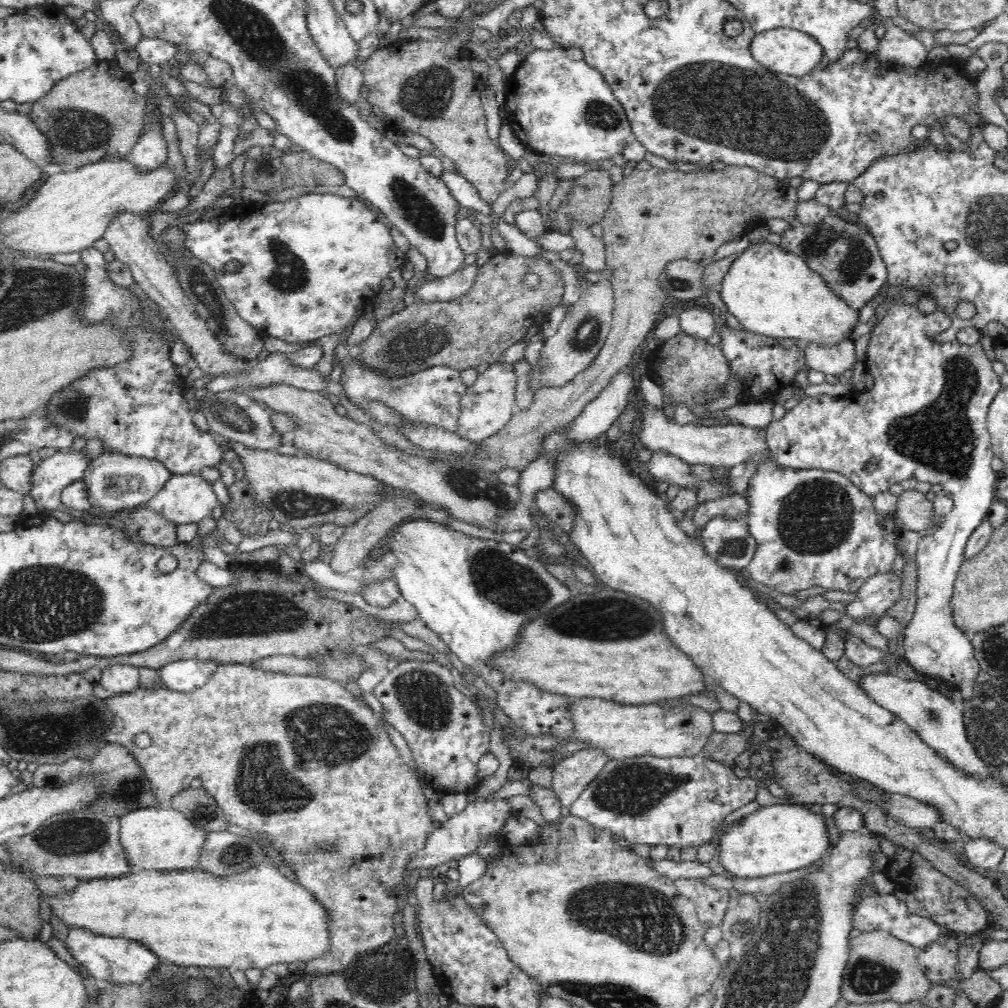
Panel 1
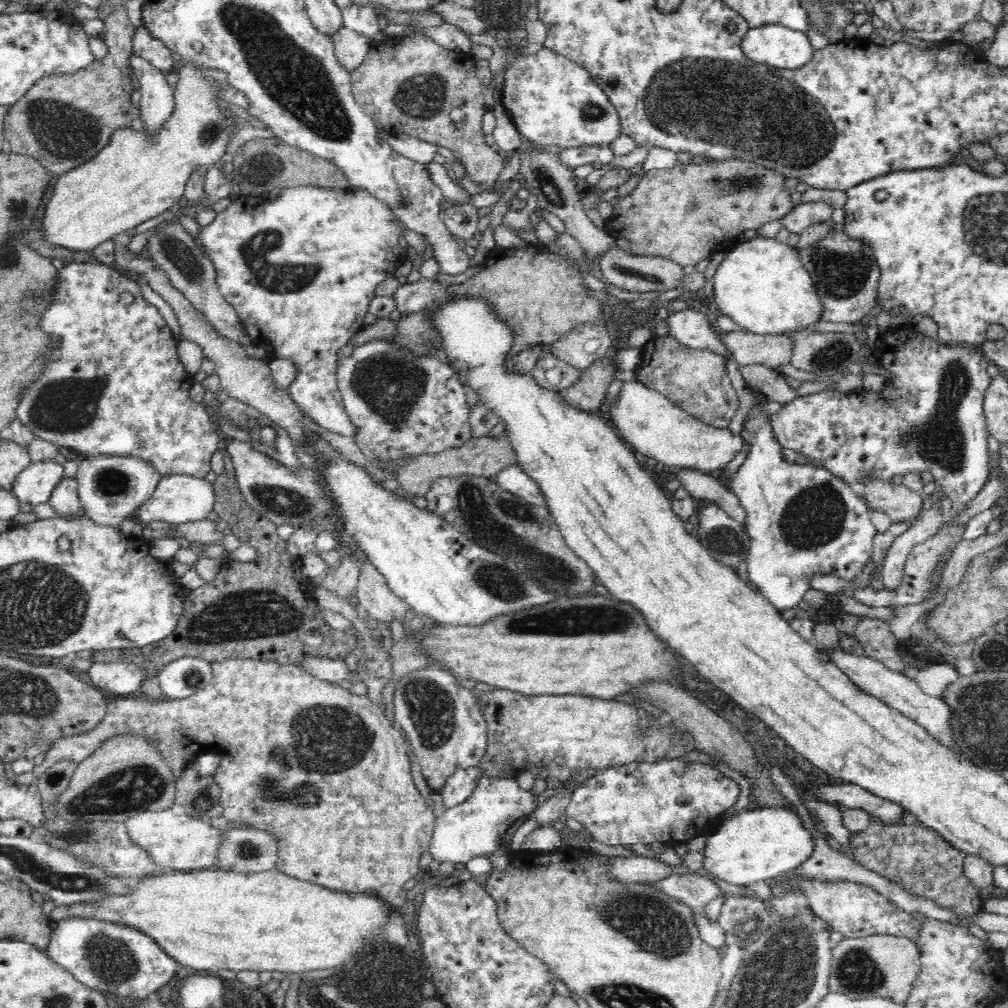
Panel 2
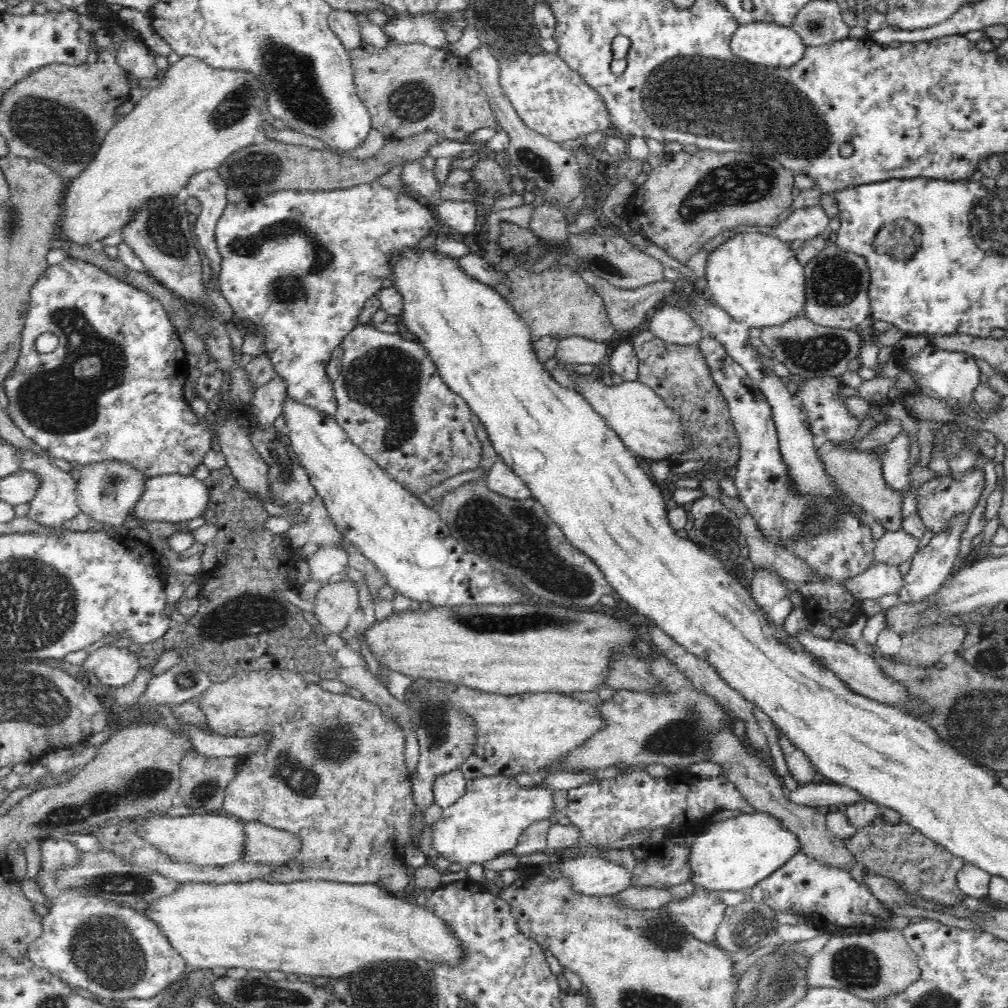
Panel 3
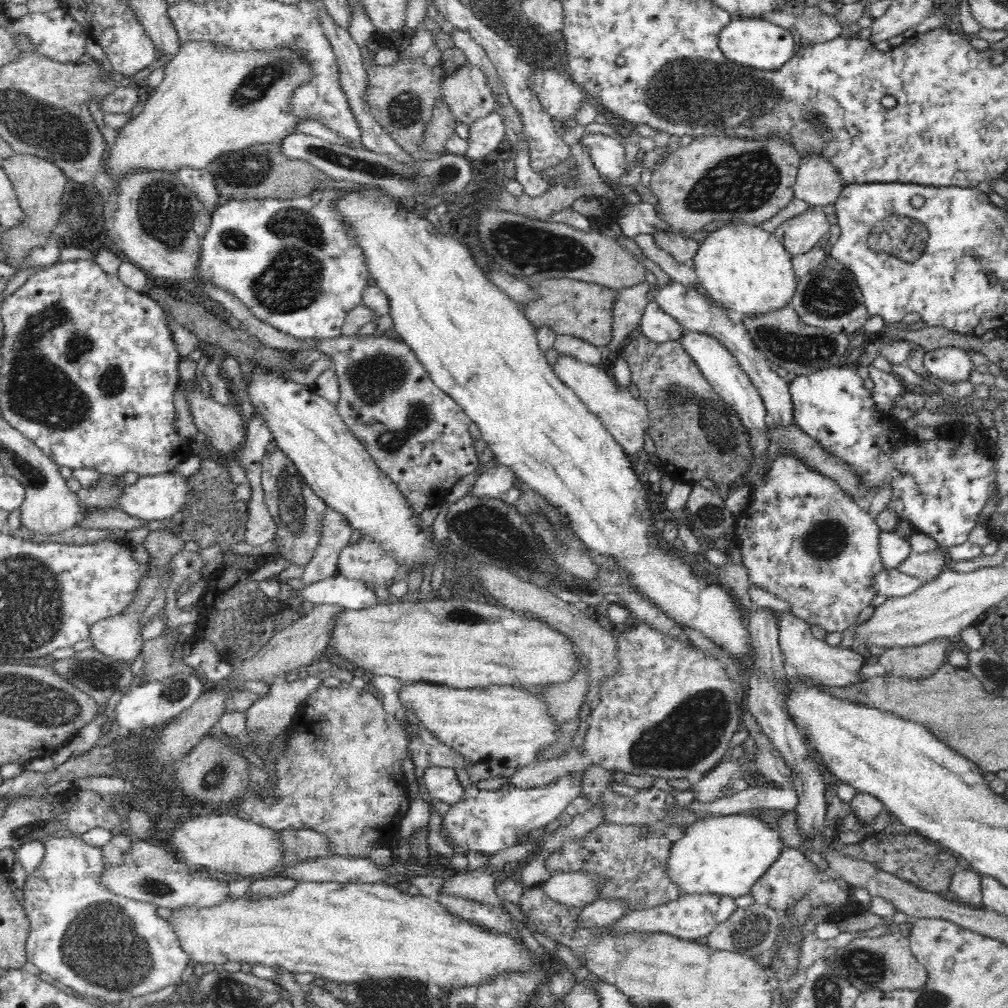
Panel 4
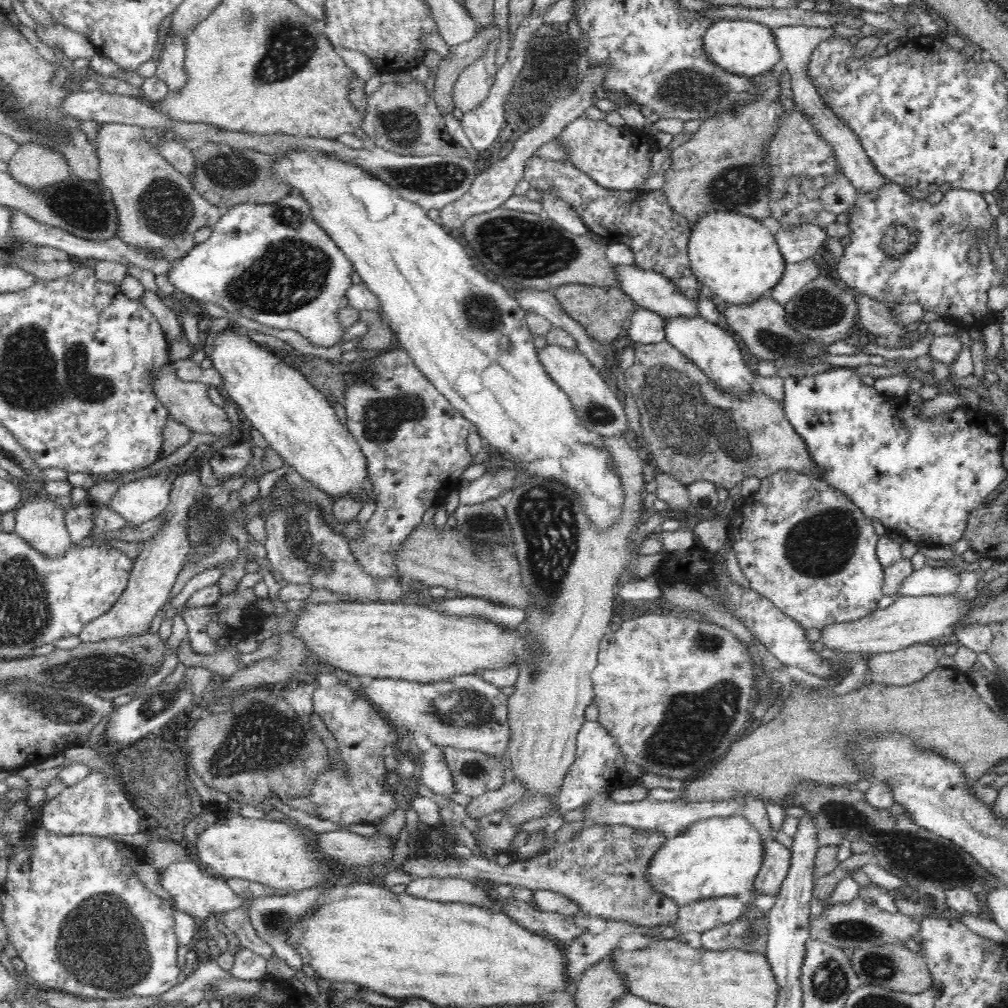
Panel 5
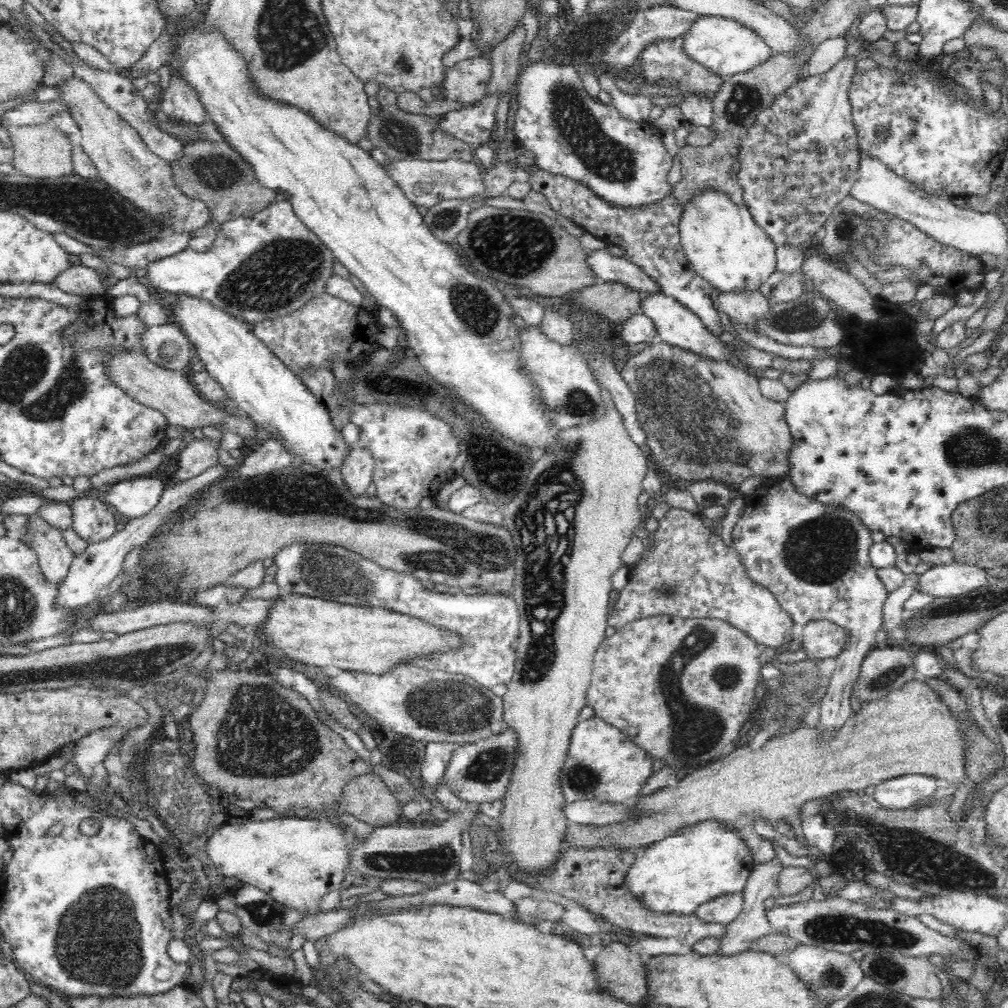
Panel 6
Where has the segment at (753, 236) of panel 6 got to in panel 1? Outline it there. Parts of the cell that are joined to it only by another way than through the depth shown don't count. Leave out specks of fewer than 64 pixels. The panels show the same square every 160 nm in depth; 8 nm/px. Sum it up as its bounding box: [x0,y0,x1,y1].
[720,242,860,347]

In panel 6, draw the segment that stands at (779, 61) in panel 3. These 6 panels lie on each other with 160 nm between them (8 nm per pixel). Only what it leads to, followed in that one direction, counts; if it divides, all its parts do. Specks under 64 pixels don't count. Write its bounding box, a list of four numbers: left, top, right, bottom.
[684,16,773,78]

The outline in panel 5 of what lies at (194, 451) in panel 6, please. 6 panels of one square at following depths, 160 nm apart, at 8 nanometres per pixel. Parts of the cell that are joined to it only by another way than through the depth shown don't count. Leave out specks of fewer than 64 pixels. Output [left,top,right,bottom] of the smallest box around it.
[79,459,201,642]

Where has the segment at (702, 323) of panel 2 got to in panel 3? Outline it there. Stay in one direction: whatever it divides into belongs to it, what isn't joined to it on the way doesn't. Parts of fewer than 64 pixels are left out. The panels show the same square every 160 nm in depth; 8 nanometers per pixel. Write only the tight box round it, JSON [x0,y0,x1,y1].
[649,305,705,347]

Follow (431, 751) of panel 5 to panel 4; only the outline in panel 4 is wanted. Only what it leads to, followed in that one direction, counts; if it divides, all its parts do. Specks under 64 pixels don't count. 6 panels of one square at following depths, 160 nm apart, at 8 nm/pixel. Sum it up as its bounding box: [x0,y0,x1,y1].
[423,766,465,804]

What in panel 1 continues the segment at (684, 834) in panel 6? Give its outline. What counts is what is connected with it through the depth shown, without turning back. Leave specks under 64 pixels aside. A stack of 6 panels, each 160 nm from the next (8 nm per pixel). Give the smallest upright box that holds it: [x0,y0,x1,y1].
[717,804,832,877]

